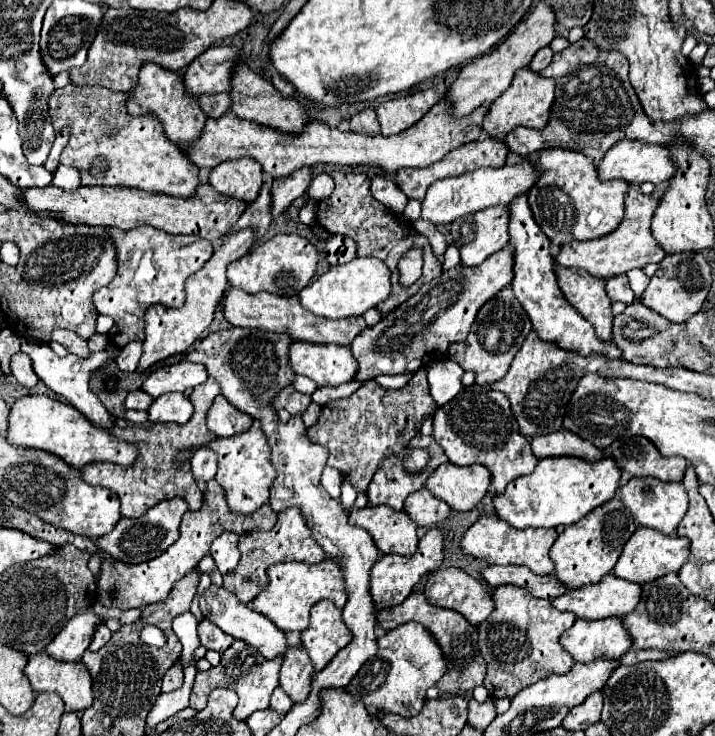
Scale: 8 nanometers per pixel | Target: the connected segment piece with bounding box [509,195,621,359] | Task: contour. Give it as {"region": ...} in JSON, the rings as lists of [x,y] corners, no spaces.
{"region":[[[521,195],[517,199],[513,199],[513,203],[509,205],[511,209],[511,223],[509,223],[509,235],[511,235],[511,245],[515,249],[515,279],[513,279],[513,293],[517,297],[517,301],[523,305],[523,309],[527,311],[537,335],[543,341],[555,343],[557,347],[565,347],[567,351],[579,353],[579,355],[591,355],[591,353],[599,353],[605,355],[609,359],[621,359],[621,349],[611,343],[611,341],[601,341],[593,327],[587,323],[587,319],[583,319],[575,307],[571,307],[567,303],[567,299],[563,297],[559,285],[557,285],[557,277],[553,273],[555,261],[549,253],[549,239],[547,235],[537,227],[527,197]]]}

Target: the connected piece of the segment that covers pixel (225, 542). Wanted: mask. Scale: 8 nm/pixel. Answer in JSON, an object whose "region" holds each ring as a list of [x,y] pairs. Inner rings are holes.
{"region":[[[223,533],[219,535],[213,545],[211,545],[211,557],[215,559],[215,565],[221,573],[229,573],[233,571],[233,567],[239,563],[239,549],[237,549],[237,543],[239,543],[239,535],[237,533]]]}

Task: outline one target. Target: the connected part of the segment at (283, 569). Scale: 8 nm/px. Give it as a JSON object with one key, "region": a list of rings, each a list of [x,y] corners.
{"region":[[[325,557],[317,565],[299,563],[299,561],[277,563],[269,567],[267,575],[269,575],[269,585],[263,593],[257,595],[255,601],[251,601],[251,607],[263,613],[265,617],[269,617],[285,633],[305,631],[309,625],[309,609],[321,599],[331,599],[337,607],[343,607],[347,603],[347,589],[345,589],[341,565],[331,557]]]}

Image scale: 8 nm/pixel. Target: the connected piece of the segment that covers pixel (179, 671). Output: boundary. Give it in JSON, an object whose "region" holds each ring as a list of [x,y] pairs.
{"region":[[[181,659],[175,661],[175,665],[163,675],[163,691],[175,691],[183,685],[183,665]]]}

